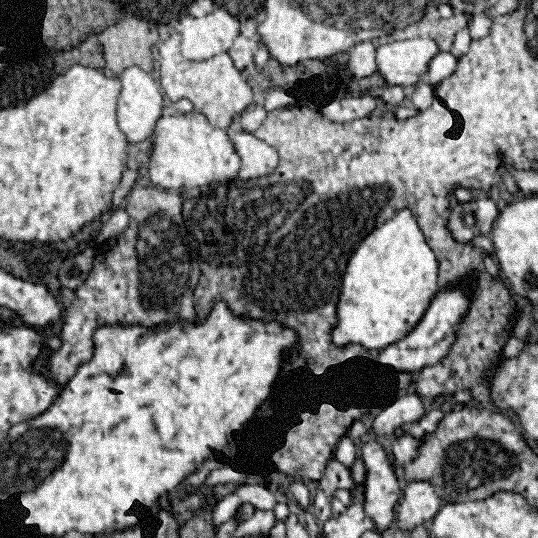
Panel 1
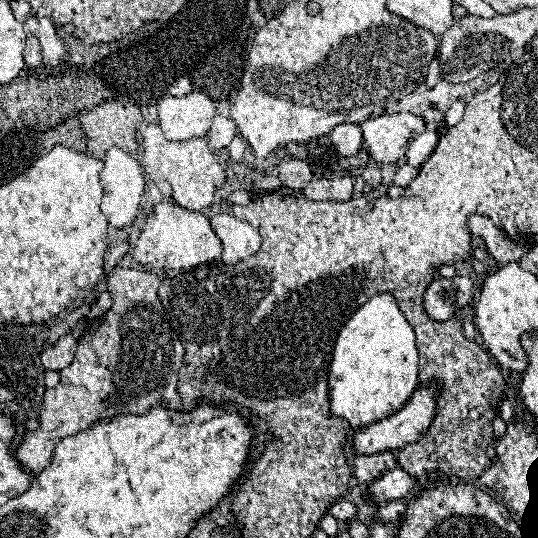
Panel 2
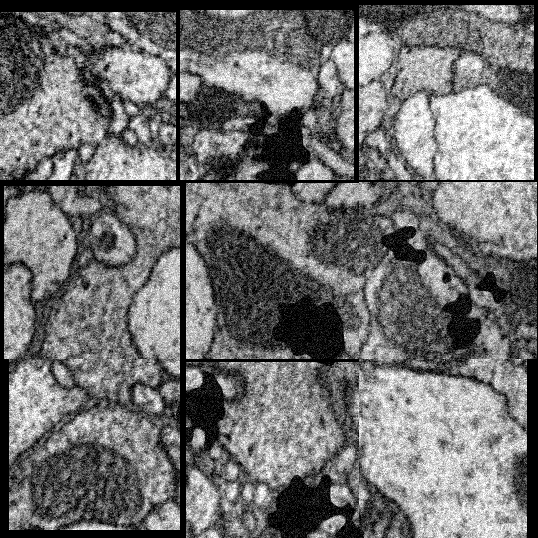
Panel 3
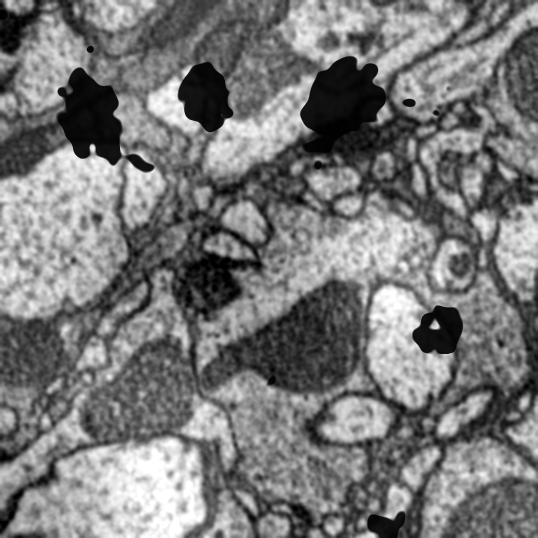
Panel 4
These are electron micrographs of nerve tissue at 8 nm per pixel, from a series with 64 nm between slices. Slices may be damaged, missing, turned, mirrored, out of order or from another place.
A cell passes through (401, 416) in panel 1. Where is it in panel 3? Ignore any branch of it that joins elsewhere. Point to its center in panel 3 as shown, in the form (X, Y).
(145, 399)

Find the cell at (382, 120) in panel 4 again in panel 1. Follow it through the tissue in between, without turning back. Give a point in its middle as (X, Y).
(363, 57)

